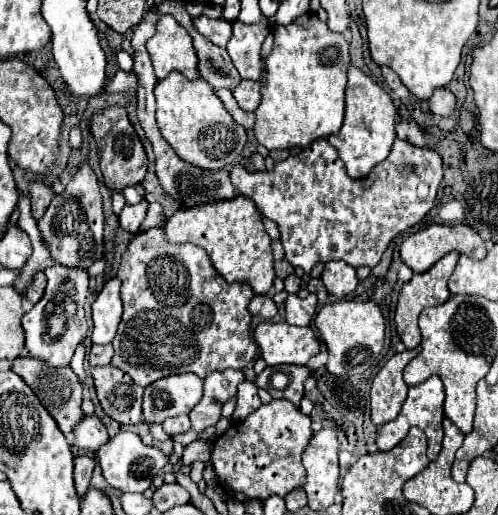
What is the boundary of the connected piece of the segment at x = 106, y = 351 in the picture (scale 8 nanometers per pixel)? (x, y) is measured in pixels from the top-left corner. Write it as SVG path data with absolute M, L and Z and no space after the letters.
M94 344L90 348L88 360L90 360L90 366L104 366L104 364L110 364L112 356L114 356L114 348L110 344L106 344L106 346L96 346Z

